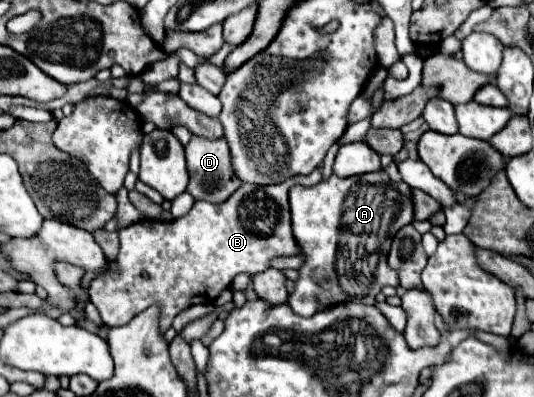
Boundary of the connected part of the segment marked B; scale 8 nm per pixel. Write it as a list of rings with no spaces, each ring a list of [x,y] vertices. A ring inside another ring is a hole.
[[[320,169],[306,177],[292,177],[278,185],[240,185],[228,201],[214,205],[196,201],[194,207],[174,221],[144,219],[118,231],[120,251],[116,275],[98,275],[88,285],[90,301],[100,311],[104,325],[130,323],[132,317],[156,305],[160,309],[160,331],[168,331],[172,319],[190,305],[214,303],[240,273],[254,277],[266,271],[268,261],[282,255],[298,255],[298,245],[290,233],[288,191],[294,185],[316,185],[322,181]],[[148,273],[148,279],[142,277]]]

